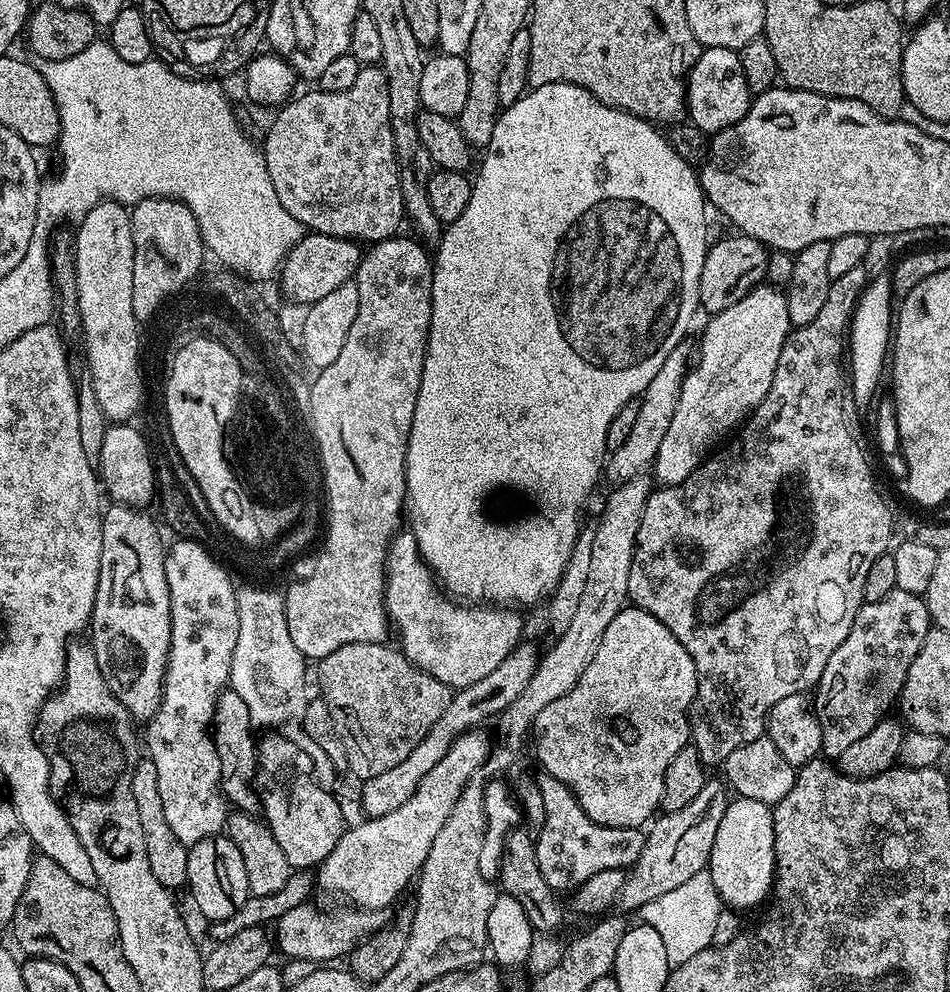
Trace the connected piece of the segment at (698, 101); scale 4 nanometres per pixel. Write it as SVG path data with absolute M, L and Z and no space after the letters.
M704 48L686 77L688 85L688 120L707 134L733 128L748 113L754 94L746 86L740 53L735 48Z

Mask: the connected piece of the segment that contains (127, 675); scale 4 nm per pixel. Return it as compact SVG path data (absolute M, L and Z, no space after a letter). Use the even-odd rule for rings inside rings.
M113 503L112 509L102 516L102 562L96 601L90 621L90 643L98 658L98 670L110 686L110 694L128 708L128 715L136 722L147 722L158 710L164 675L168 665L168 651L172 643L172 619L170 618L170 586L166 586L164 558L166 544L160 541L161 529L157 521L147 516L147 511L129 508L127 504Z

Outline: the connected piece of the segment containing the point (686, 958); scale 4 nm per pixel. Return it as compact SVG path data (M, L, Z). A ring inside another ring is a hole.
M705 870L694 874L694 878L682 882L682 886L677 886L675 890L662 894L662 898L654 898L654 902L646 902L646 906L640 908L638 916L643 923L654 926L654 930L658 930L662 943L666 945L668 963L675 966L682 962L690 962L694 954L713 947L717 939L716 927L720 924L720 908L722 909L720 895L710 874Z

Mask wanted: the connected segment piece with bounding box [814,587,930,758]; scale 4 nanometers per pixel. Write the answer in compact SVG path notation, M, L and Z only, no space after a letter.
M897 588L886 598L878 602L863 603L854 618L854 626L850 626L850 634L846 634L846 642L830 654L830 662L826 662L826 670L822 670L820 683L814 689L814 707L816 717L822 726L821 753L828 758L839 758L842 750L848 749L853 742L866 738L870 730L880 720L885 719L888 712L900 699L900 691L906 682L906 674L910 670L910 662L922 650L922 642L926 642L926 634L930 631L928 607L923 595L915 596L906 590Z

